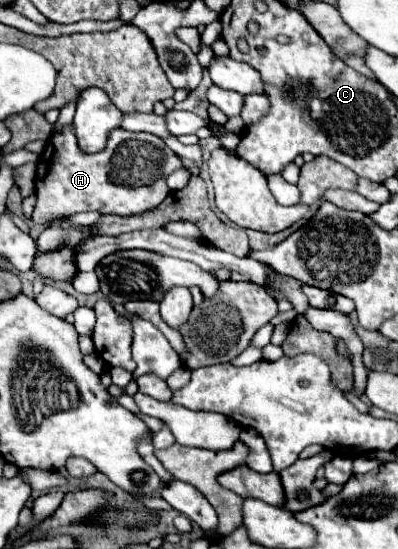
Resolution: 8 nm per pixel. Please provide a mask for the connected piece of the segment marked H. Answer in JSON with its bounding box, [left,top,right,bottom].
[33,125,183,225]

